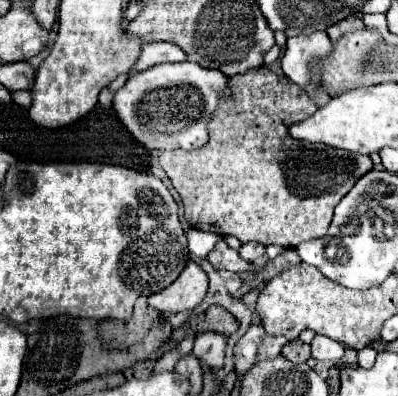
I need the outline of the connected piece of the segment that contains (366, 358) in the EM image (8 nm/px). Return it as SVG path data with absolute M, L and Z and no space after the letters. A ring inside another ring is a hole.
M365 346L357 352L357 360L359 360L359 366L361 368L371 368L375 364L375 356L377 356L377 350L373 350L371 346Z

